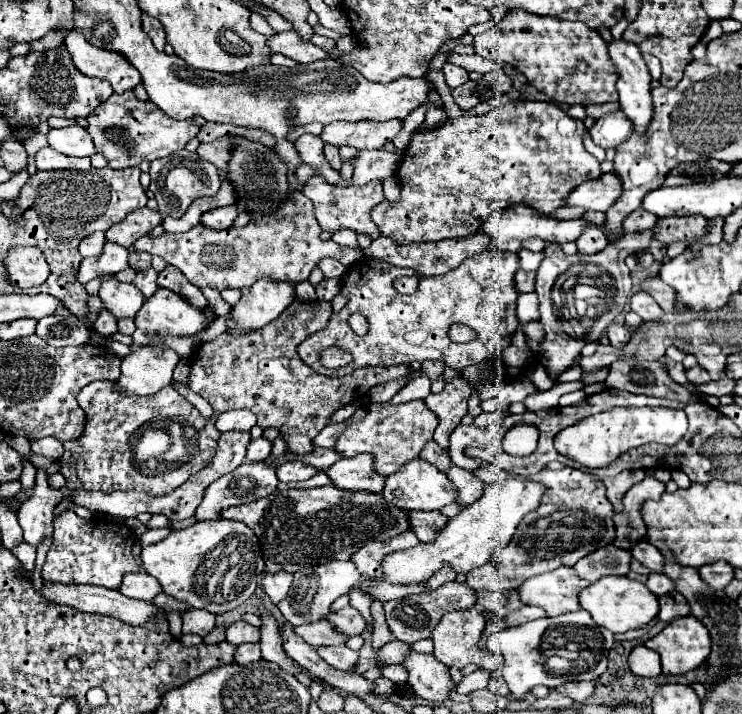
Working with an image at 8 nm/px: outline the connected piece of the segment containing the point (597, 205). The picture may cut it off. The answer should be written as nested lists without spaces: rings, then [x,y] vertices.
[[[603,174],[599,180],[589,180],[581,184],[567,196],[567,206],[581,206],[585,210],[605,212],[621,196],[621,182],[615,174]]]

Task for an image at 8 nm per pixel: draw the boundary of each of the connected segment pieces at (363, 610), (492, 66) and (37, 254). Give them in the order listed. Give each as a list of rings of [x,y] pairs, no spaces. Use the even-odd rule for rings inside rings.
[[[353,589],[349,592],[350,597],[350,605],[354,608],[357,608],[363,618],[367,620],[367,626],[373,622],[373,618],[371,618],[370,607],[372,603],[372,597],[368,594],[362,593],[359,589]]]
[[[451,54],[449,62],[453,62],[453,64],[457,64],[457,66],[461,66],[461,68],[465,68],[467,72],[479,72],[479,74],[487,74],[487,72],[491,72],[491,70],[497,70],[497,68],[499,68],[499,64],[495,64],[495,62],[491,62],[491,60],[485,60],[485,58],[477,56],[477,54],[473,54],[473,56]]]
[[[13,246],[5,260],[9,282],[19,288],[39,286],[49,278],[49,264],[37,246]],[[41,262],[45,268],[41,268]]]

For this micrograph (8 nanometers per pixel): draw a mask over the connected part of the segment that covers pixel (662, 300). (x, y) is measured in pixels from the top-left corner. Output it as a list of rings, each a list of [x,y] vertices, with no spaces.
[[[657,274],[647,276],[647,278],[641,282],[641,290],[649,292],[649,294],[655,298],[655,302],[657,302],[665,312],[673,312],[675,292],[673,292],[673,288],[671,288],[671,286],[663,284],[663,282],[659,280],[659,276],[657,276]]]

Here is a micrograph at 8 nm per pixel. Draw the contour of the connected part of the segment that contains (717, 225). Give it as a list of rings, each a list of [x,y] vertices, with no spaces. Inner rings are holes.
[[[723,218],[709,220],[709,236],[701,242],[721,242],[723,240]]]

